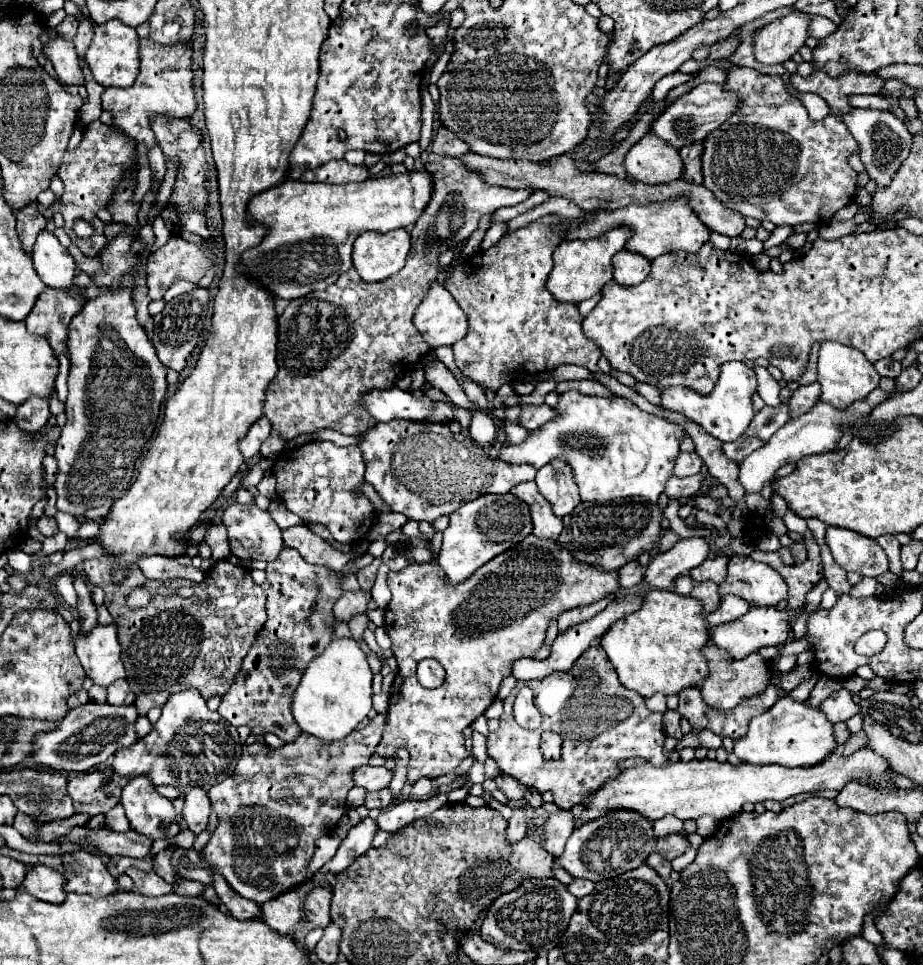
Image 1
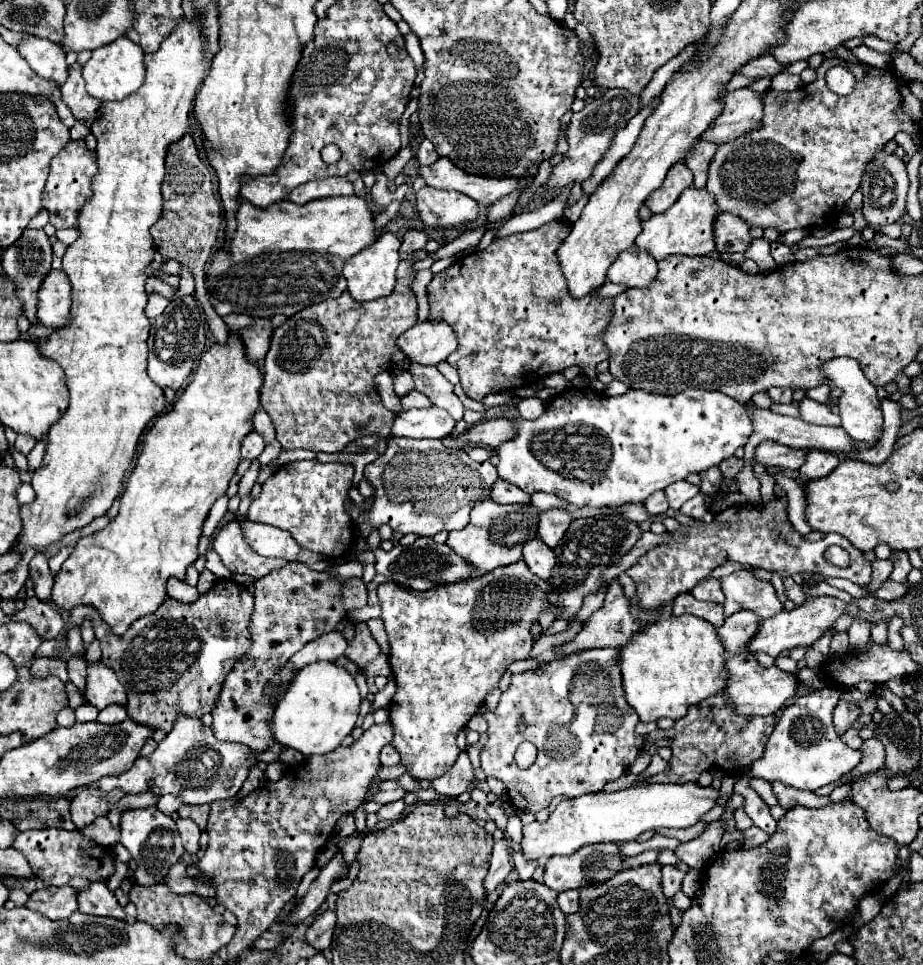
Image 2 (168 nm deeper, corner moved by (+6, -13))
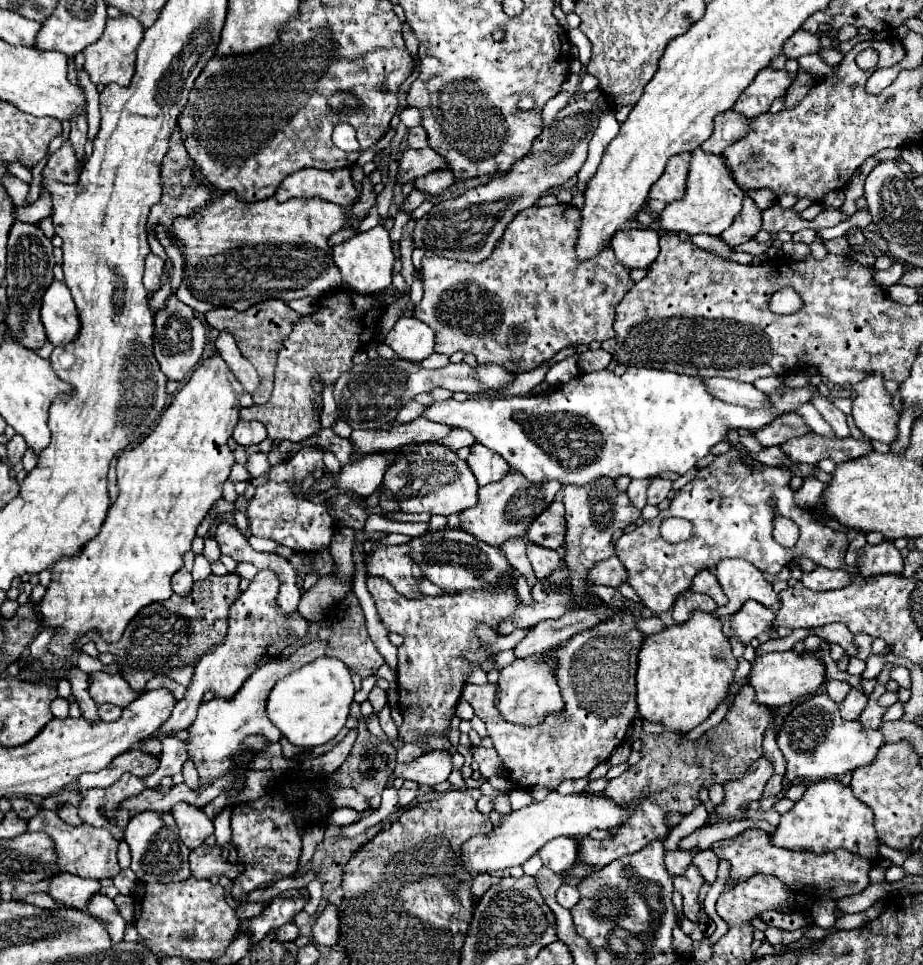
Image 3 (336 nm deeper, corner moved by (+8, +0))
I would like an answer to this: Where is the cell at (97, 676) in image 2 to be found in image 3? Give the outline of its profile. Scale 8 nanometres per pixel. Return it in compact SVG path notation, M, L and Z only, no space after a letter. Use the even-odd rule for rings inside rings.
M106 672L92 674L90 682L90 698L94 698L96 704L114 704L120 708L126 708L130 702L134 702L140 692L132 690L130 684L122 676L110 676Z

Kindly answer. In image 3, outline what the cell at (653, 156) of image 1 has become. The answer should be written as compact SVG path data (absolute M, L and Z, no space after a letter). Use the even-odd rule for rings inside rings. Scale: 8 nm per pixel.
M678 154L672 156L672 160L666 164L666 172L660 176L658 184L650 188L650 200L662 200L664 204L670 204L674 200L682 200L686 192L686 176L690 168L690 154Z

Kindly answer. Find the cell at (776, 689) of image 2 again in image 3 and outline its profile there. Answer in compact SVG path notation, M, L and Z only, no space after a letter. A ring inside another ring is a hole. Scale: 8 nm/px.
M794 650L788 652L770 652L756 658L748 684L756 690L756 700L764 706L778 708L784 704L790 704L802 696L812 696L820 690L820 686L826 682L826 666L824 662L814 656L812 652L796 654Z

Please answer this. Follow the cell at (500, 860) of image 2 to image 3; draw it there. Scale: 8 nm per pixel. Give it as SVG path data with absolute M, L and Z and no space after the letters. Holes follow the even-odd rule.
M478 874L472 882L472 900L478 900L488 888L490 888L490 876L488 874Z

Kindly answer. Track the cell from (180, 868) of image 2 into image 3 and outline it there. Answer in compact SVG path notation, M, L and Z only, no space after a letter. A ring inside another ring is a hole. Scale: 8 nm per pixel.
M202 844L198 852L190 852L190 868L192 868L192 876L196 878L228 876L230 880L234 880L234 876L242 872L242 868L238 868L238 862L230 864L222 856L220 846L206 846L206 844Z

